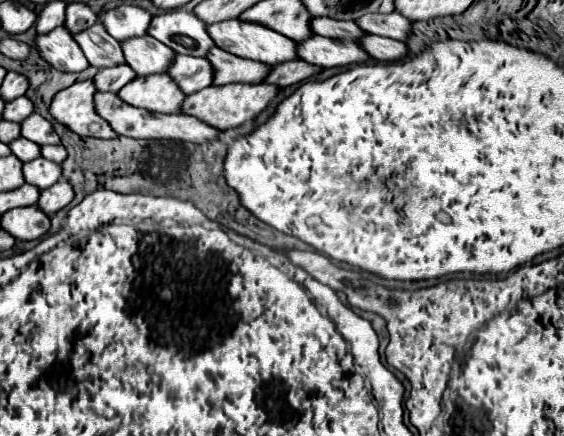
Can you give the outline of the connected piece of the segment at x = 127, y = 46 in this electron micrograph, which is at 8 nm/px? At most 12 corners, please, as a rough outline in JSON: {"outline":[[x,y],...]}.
{"outline":[[152,36],[124,40],[138,76],[164,74],[176,58]]}

